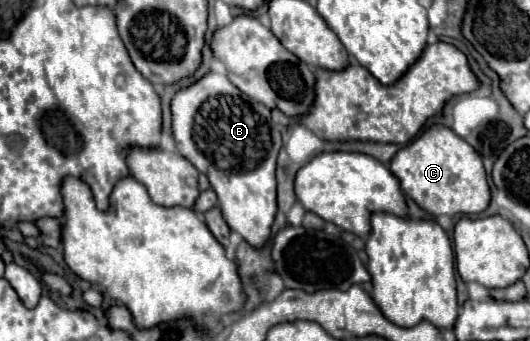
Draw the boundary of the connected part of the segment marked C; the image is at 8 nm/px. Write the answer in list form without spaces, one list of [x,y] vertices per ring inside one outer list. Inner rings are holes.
[[[432,126],[420,138],[400,148],[390,162],[390,170],[400,180],[404,194],[432,216],[480,214],[490,204],[490,184],[482,158],[466,140],[446,126]]]

